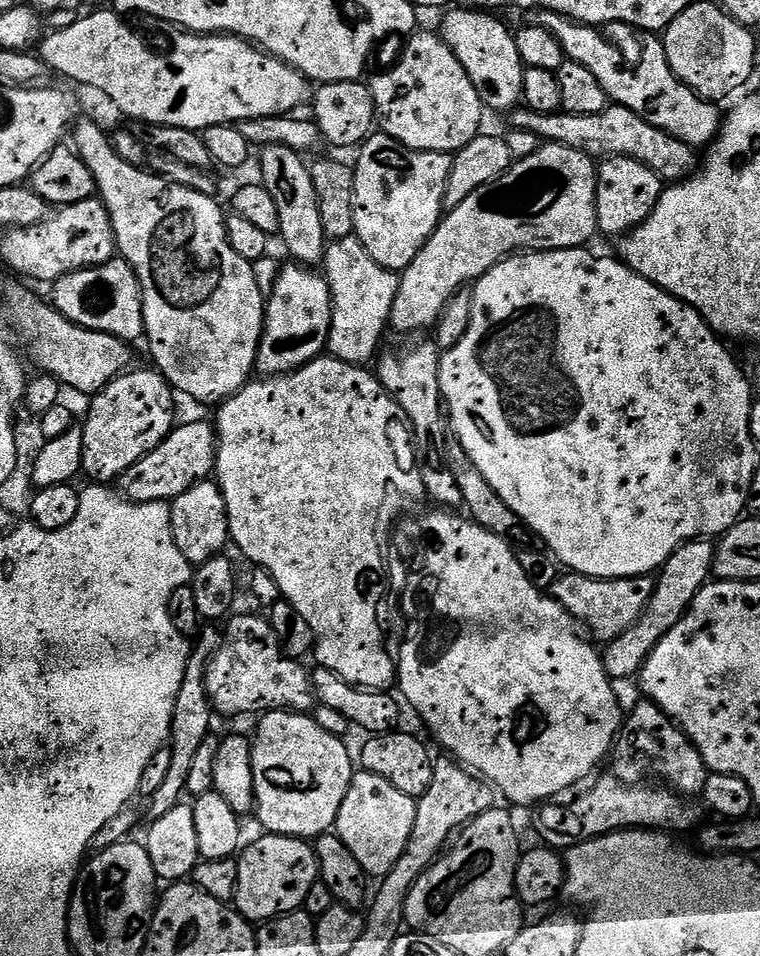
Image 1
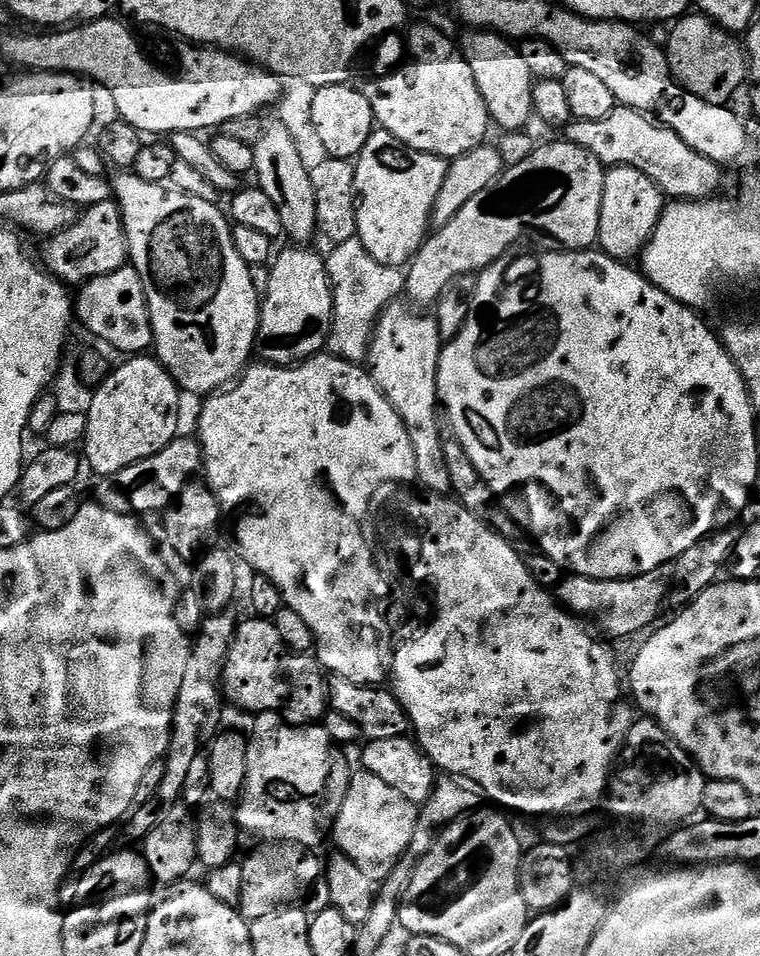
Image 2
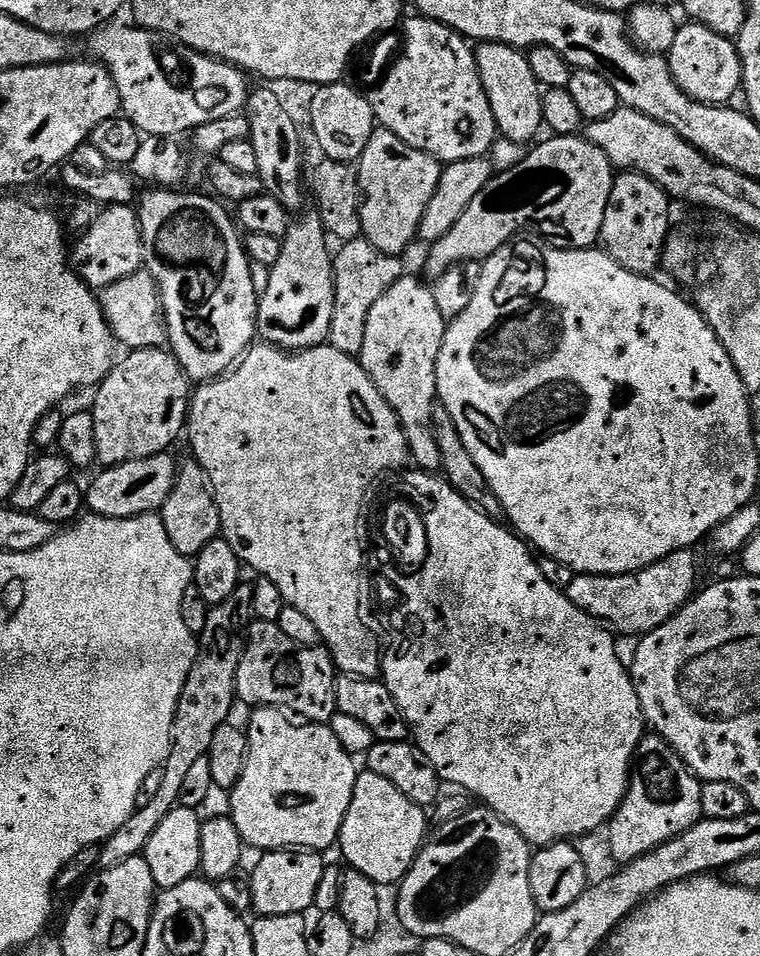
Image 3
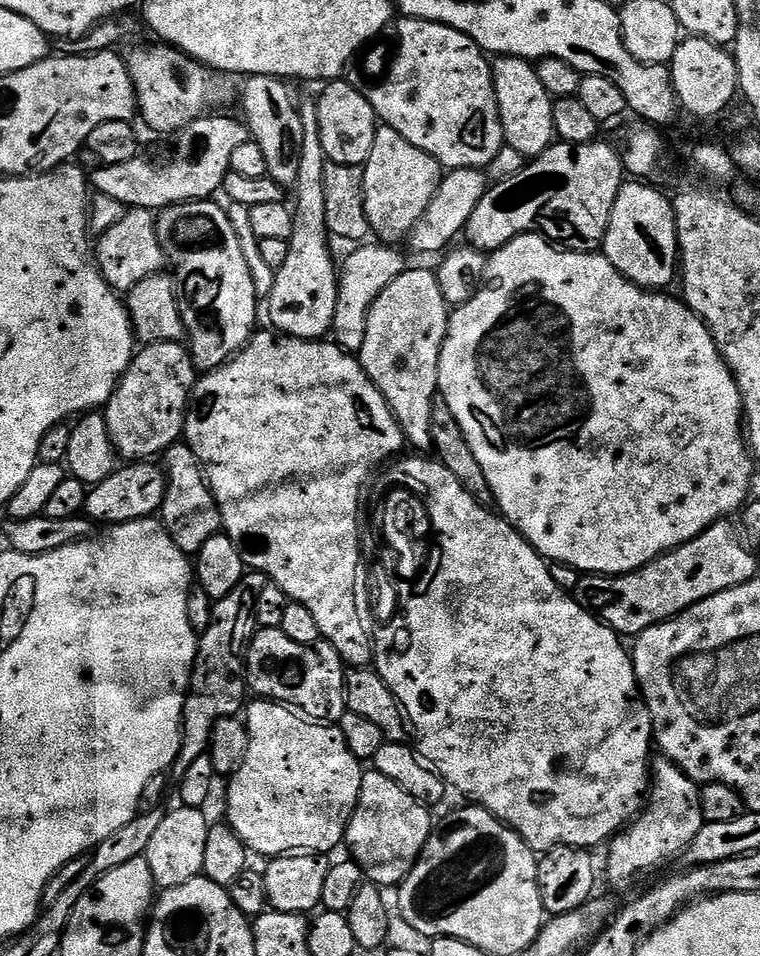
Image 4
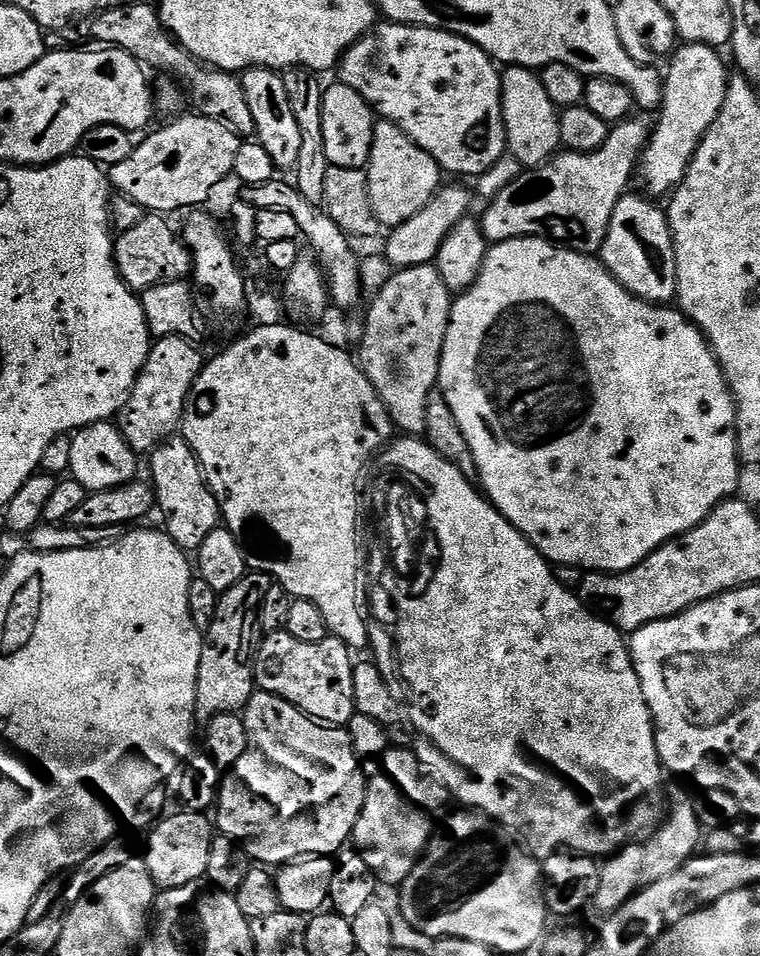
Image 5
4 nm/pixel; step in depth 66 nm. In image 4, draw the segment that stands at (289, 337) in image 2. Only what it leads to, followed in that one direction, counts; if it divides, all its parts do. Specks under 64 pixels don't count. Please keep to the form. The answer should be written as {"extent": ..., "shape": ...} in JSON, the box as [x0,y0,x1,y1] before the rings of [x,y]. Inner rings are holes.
{"extent":[266,104,338,340],"shape":[[[300,104],[299,131],[304,137],[298,140],[298,170],[294,187],[296,187],[296,204],[292,214],[292,236],[287,240],[286,262],[275,269],[273,289],[266,297],[268,320],[271,331],[281,336],[292,336],[296,340],[318,340],[329,335],[336,303],[338,302],[338,264],[332,261],[332,252],[328,249],[330,233],[326,222],[326,204],[324,190],[324,166],[326,157],[318,134],[316,105]]]}

